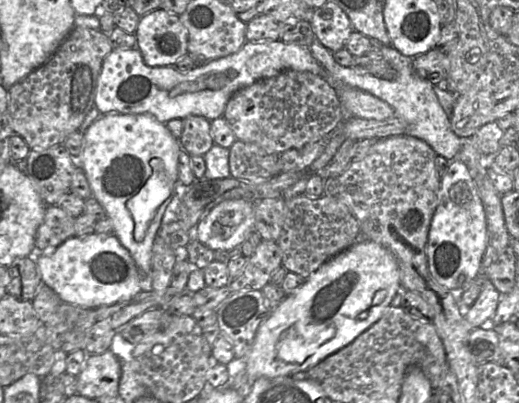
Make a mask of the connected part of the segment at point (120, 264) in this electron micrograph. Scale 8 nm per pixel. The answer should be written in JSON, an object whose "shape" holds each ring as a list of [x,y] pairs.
{"shape":[[[90,234],[73,236],[50,252],[40,253],[35,257],[41,274],[42,284],[50,287],[62,302],[85,308],[98,308],[127,301],[141,291],[152,291],[150,275],[143,278],[134,260],[116,236]]]}

